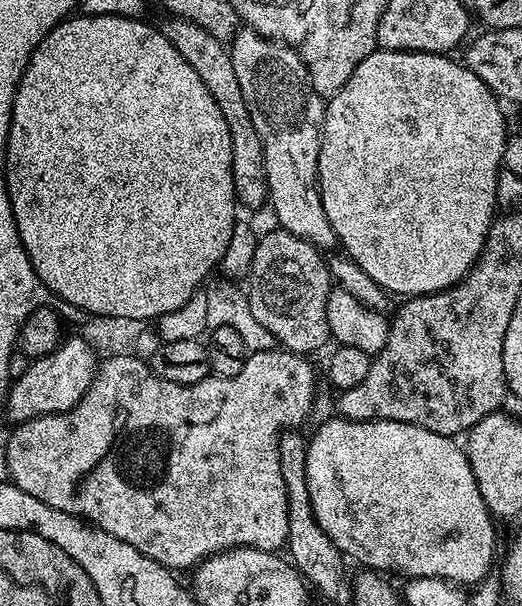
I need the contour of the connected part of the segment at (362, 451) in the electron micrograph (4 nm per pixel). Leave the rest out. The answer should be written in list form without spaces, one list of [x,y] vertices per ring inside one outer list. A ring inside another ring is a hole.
[[[330,417],[316,424],[317,432],[308,436],[309,448],[307,449],[307,493],[311,493],[311,505],[315,513],[315,521],[319,521],[319,529],[323,529],[323,533],[327,533],[327,537],[331,537],[331,541],[335,541],[335,545],[341,550],[342,555],[350,560],[358,559],[365,569],[372,569],[378,573],[390,573],[394,571],[397,575],[405,575],[409,579],[418,579],[419,577],[435,577],[436,579],[445,579],[449,583],[458,585],[466,585],[465,583],[480,584],[481,580],[490,574],[489,566],[493,563],[493,546],[497,543],[497,535],[493,532],[494,516],[489,514],[487,505],[483,501],[483,493],[479,493],[479,485],[475,481],[475,473],[471,473],[471,465],[469,464],[469,456],[465,454],[462,444],[456,438],[440,435],[439,433],[431,433],[427,429],[423,429],[414,423],[400,423],[399,421],[383,421],[382,419],[372,419],[364,423],[363,421],[355,421],[354,419],[342,419],[340,417]]]

